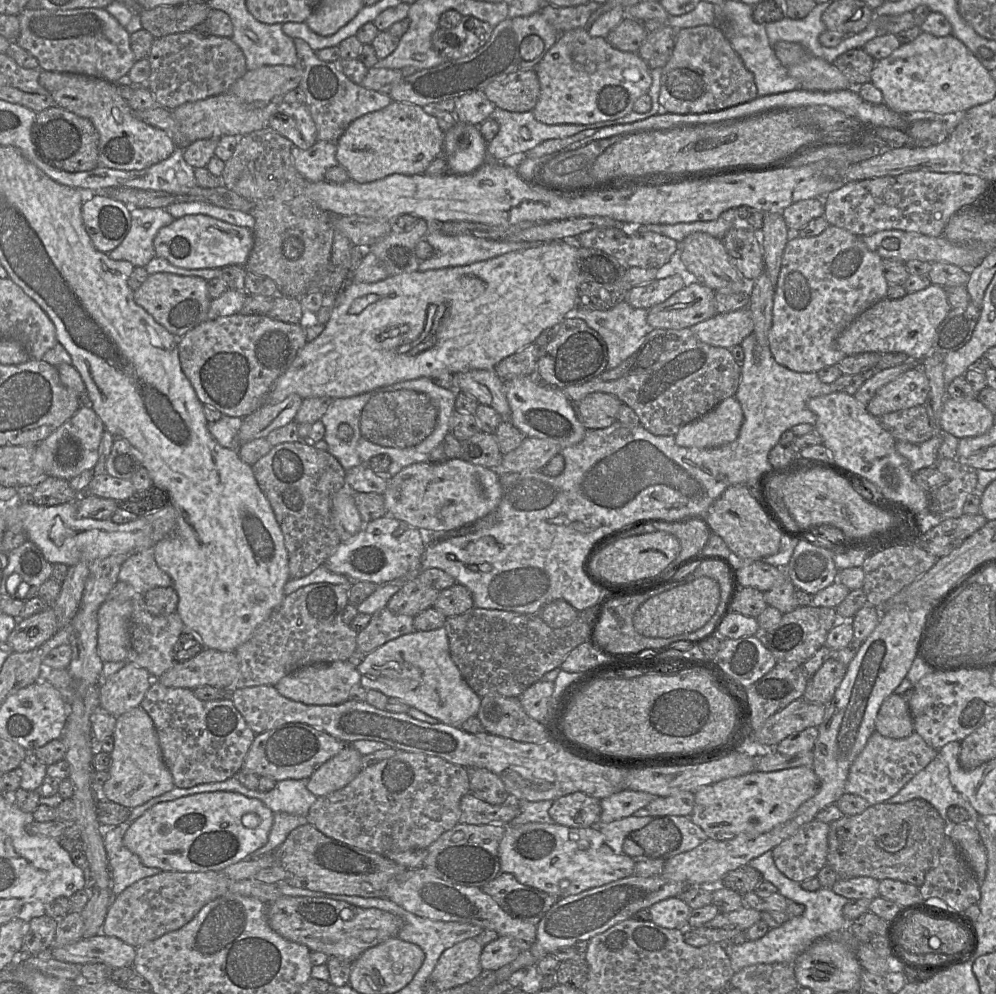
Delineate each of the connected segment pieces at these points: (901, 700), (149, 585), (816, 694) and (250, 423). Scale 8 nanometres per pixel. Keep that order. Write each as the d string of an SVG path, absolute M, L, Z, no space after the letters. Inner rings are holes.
M893 693L883 701L877 713L875 731L893 739L903 739L914 732L911 711L904 696Z
M151 550L130 555L121 565L118 579L142 595L155 587L174 588L172 579L158 567Z
M831 657L809 677L803 698L810 703L827 705L833 699L845 673L846 666Z
M291 394L279 403L264 403L244 417L238 433L240 445L257 438L266 438L273 430L294 421L302 401L299 395Z

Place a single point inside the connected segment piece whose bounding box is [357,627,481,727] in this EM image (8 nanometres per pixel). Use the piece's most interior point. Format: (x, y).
(417, 668)

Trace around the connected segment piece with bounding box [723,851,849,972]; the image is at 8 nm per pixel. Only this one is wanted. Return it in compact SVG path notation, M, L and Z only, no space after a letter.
M767 851L757 858L749 861L748 865L758 870L763 880L774 884L782 896L804 906L804 913L801 916L791 917L787 922L778 928L770 928L769 931L758 940L746 940L741 944L732 941L723 945L731 966L735 972L754 964L784 963L794 965L797 958L808 949L811 944L829 934L843 931L847 927L847 920L842 910L849 901L847 898L836 894L830 889L821 887L817 891L806 891L799 882L786 877L778 870L774 863L771 851Z

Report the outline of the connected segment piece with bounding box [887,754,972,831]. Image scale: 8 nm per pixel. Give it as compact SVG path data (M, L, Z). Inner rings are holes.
M939 754L887 802L905 803L912 799L930 803L943 818L948 831L956 825L948 817L948 808L952 805L972 807L950 782L948 767Z

